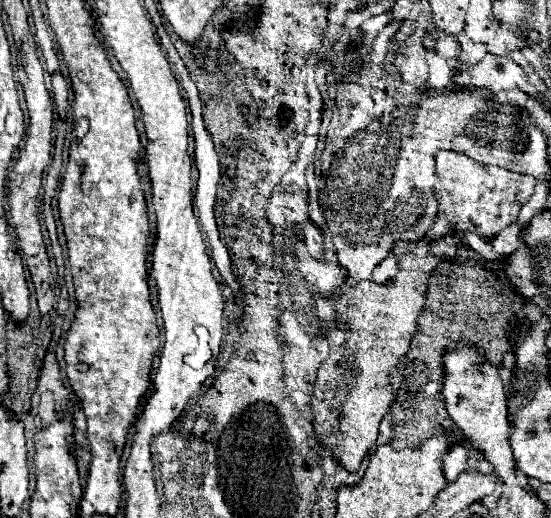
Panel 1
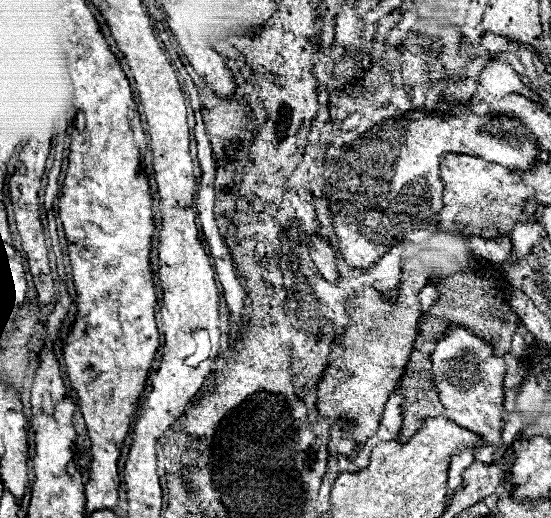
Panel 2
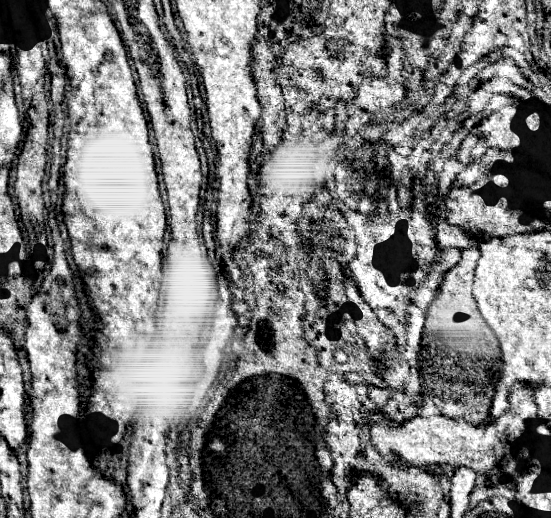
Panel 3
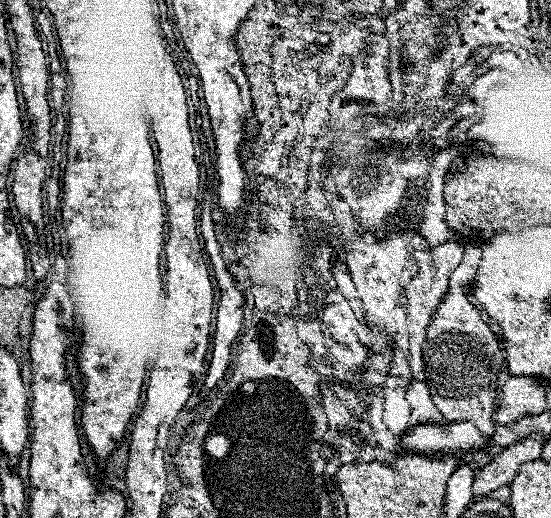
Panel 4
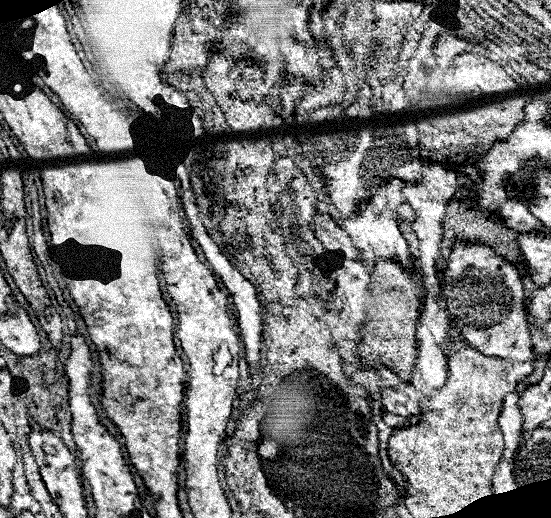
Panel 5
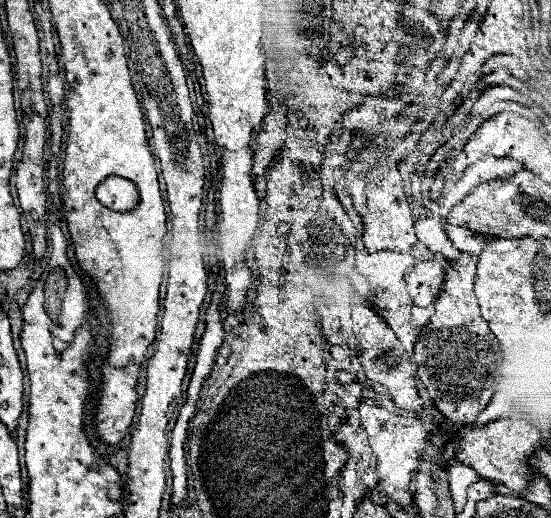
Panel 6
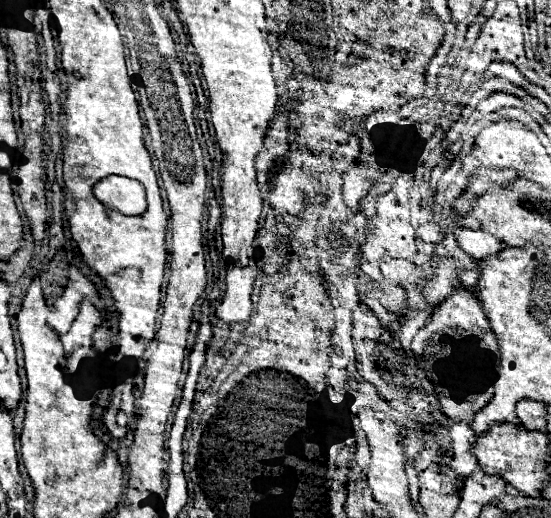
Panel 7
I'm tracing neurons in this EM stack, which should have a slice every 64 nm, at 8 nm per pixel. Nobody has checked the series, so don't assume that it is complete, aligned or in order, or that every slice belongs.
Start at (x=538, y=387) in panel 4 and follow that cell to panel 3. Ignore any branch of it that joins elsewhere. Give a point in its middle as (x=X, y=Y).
(x=421, y=441)

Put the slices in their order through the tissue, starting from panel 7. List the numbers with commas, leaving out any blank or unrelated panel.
7, 6, 3, 4, 5, 2, 1

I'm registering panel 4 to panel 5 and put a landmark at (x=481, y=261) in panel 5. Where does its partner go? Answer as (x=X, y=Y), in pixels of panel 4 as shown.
(x=471, y=334)

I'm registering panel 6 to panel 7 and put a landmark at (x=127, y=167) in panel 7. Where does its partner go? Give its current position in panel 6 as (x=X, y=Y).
(x=127, y=167)

